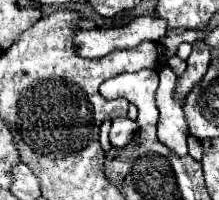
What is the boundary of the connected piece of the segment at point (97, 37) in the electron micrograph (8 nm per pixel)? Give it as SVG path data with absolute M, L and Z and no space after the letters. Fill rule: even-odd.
M138 16L124 26L110 30L76 30L72 44L82 58L102 58L112 50L136 48L140 42L152 40L158 42L164 38L168 24L160 16Z

